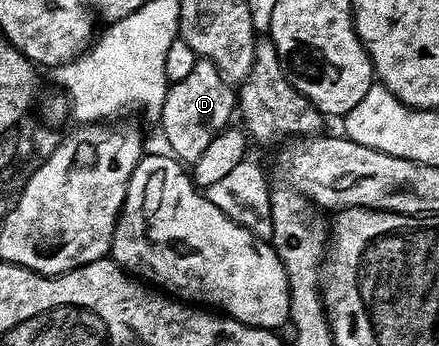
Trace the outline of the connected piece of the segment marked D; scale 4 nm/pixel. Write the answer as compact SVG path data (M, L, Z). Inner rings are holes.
M197 59L191 74L183 82L169 85L165 101L161 107L159 127L169 143L168 151L176 156L182 165L191 166L211 146L211 142L224 132L229 120L235 116L239 96L221 71L210 60ZM229 120L229 121L228 121Z

